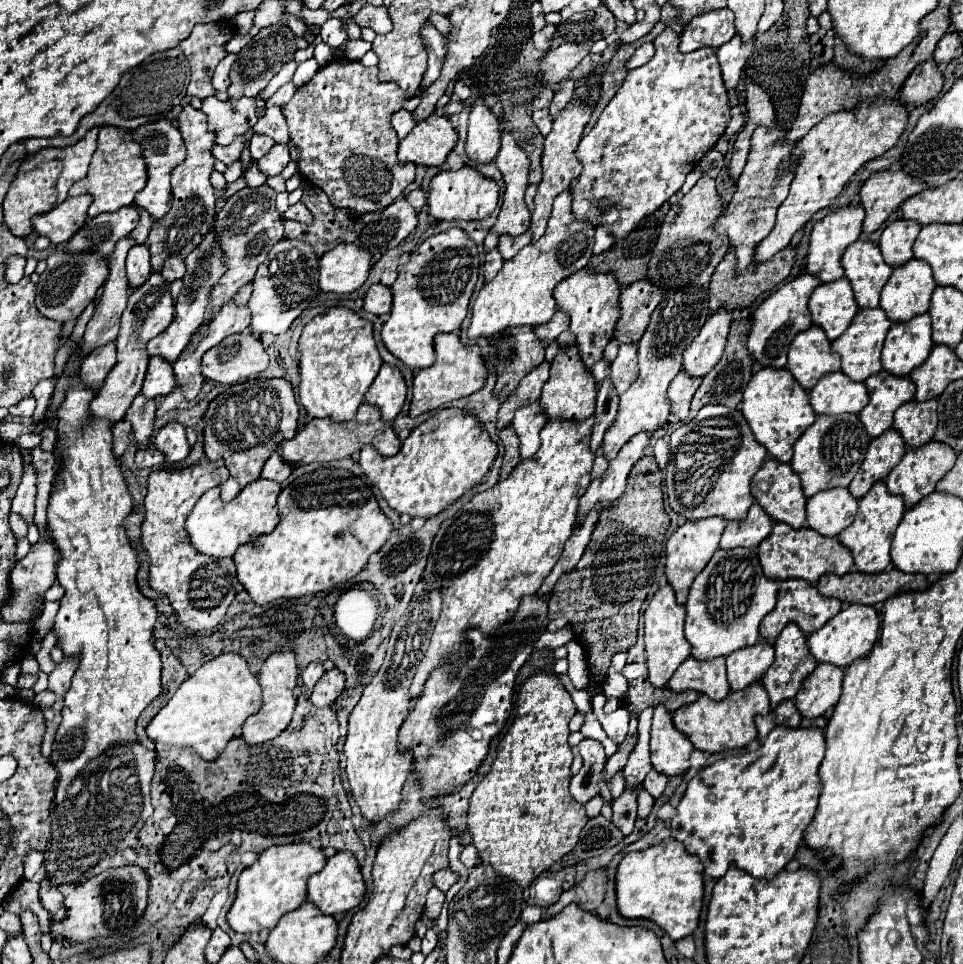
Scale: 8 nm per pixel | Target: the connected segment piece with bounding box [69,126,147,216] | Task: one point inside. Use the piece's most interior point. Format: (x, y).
(116, 174)

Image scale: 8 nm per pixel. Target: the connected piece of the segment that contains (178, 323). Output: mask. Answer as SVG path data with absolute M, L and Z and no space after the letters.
M209 232L209 236L205 236L205 240L185 258L187 274L183 278L185 284L183 284L183 290L175 304L175 308L177 308L175 320L169 324L169 328L165 332L161 332L153 340L149 340L149 344L147 344L149 356L159 356L173 364L179 358L179 354L187 348L189 336L195 332L197 324L201 324L201 320L205 320L209 284L213 284L213 280L217 280L217 276L221 276L221 272L225 272L225 266L221 264L221 252L217 252L217 244L213 244L213 240L215 240L215 236L213 236L213 232Z

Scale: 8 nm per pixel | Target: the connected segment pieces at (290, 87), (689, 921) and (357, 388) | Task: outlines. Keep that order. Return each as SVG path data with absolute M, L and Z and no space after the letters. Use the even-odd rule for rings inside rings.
M288 82L279 88L279 90L265 102L265 108L271 108L271 106L284 106L293 97L296 90L297 87L292 82ZM269 102L271 102L271 104L269 104Z
M665 840L643 852L627 854L617 868L617 908L625 918L649 918L657 922L671 940L691 936L699 926L699 914L703 908L703 864L697 856L689 854L679 840Z
M337 306L305 324L299 338L299 402L311 418L331 418L333 422L353 420L383 360L373 340L371 322L359 318L349 308Z

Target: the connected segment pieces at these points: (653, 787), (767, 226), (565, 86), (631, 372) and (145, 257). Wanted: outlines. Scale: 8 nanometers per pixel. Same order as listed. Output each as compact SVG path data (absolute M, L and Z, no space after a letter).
M651 770L647 776L645 776L645 780L643 780L643 788L653 796L653 798L659 798L661 794L663 794L663 790L665 790L665 786L667 786L667 776L665 774L661 774L661 772L657 772L657 770Z
M757 128L753 132L747 164L737 182L733 200L725 206L723 214L717 218L717 222L713 226L715 234L729 236L729 248L735 250L735 256L737 256L737 266L735 266L737 274L741 274L747 268L747 264L751 262L753 244L759 244L759 240L763 240L771 232L771 228L775 224L775 212L777 212L779 204L787 198L787 192L789 192L791 174L783 174L781 168L787 162L793 146L779 144L779 140L783 136L785 136L785 132L779 128L769 128L769 130Z
M565 80L559 88L557 88L557 92L555 92L555 96L553 96L553 102L551 102L551 106L549 106L549 112L551 112L551 118L555 118L567 104L569 104L569 100L571 100L571 94L573 94L573 80Z
M621 344L619 354L611 364L611 384L617 394L623 394L637 378L637 344Z
M135 244L127 254L127 278L133 288L145 284L151 276L151 264L149 264L149 248L145 244Z

